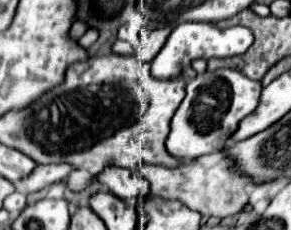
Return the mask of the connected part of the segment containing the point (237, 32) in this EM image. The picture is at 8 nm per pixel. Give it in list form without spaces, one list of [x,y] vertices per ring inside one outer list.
[[[179,23],[159,55],[151,61],[151,73],[157,79],[173,81],[177,77],[183,77],[183,71],[191,67],[195,59],[213,59],[213,57],[235,57],[245,53],[253,45],[253,33],[245,27],[229,27],[229,29],[215,29],[213,23]]]

